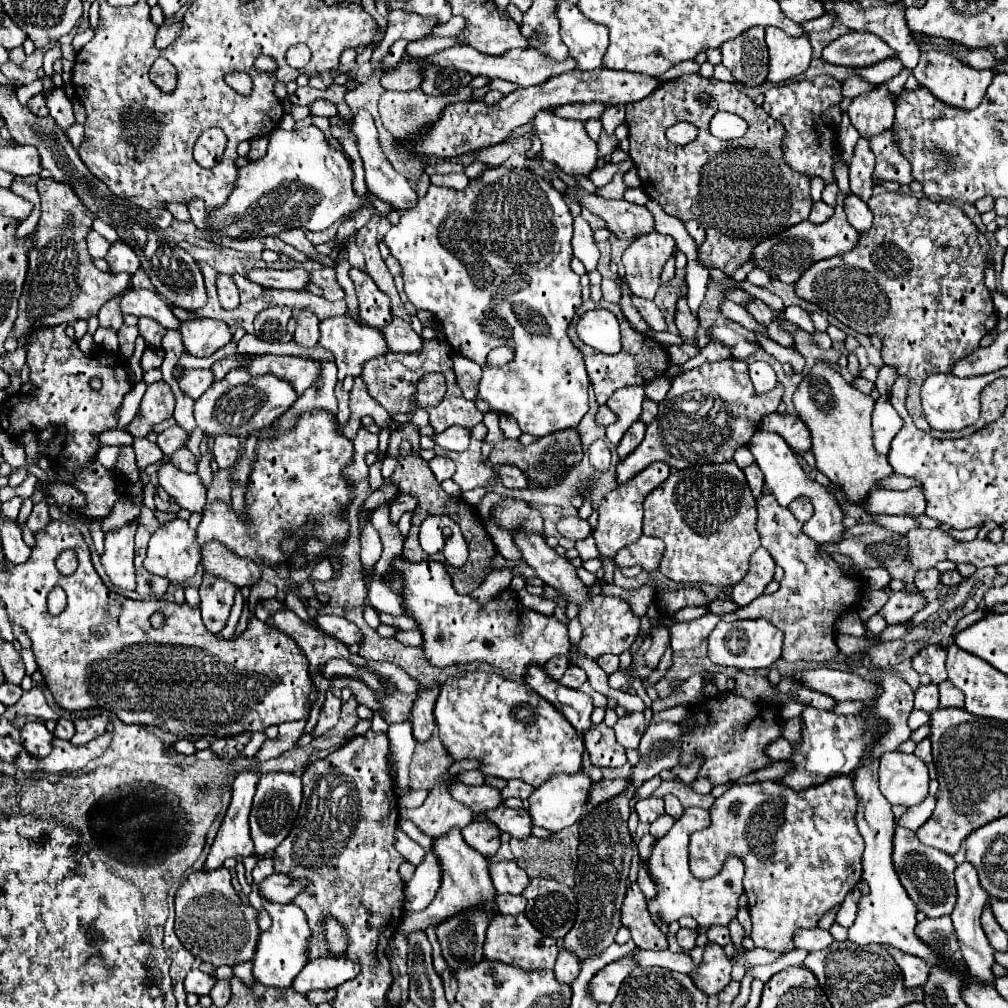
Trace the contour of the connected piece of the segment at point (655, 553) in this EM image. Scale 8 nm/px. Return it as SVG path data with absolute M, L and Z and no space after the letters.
M643 534L637 542L621 548L615 554L615 564L617 566L641 566L645 572L651 574L659 568L663 550L665 546L659 538L651 538Z

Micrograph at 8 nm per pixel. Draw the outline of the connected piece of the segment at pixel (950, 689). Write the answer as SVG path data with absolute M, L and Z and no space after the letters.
M949 680L939 684L939 692L941 692L941 700L939 706L941 708L963 708L963 692L959 688L955 688Z

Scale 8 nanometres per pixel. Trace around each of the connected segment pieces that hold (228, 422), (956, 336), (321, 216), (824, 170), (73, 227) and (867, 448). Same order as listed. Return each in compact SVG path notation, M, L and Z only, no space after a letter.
M233 368L225 374L223 380L217 380L197 402L195 402L195 420L197 426L211 434L231 434L247 438L249 434L273 424L285 410L293 406L297 392L293 386L273 374L253 376L245 368Z
M883 192L869 202L873 212L873 226L859 234L853 250L815 262L795 284L799 298L827 310L839 322L861 334L875 334L883 342L883 362L895 366L897 374L909 378L907 412L913 422L933 436L945 434L933 430L921 410L921 384L929 374L951 372L953 362L971 354L979 340L995 330L997 314L989 290L985 288L985 268L993 262L993 250L973 224L973 220L955 204L931 202L927 198L913 198L897 192Z
M317 126L291 132L277 128L269 134L267 154L237 170L235 188L225 204L205 212L205 226L233 240L277 236L289 228L319 232L363 204L353 190L353 170L347 156L333 150Z
M817 76L815 80L801 80L791 82L787 86L775 86L765 92L763 108L769 116L779 120L785 130L785 160L793 170L809 174L809 176L821 176L827 184L835 182L833 178L833 164L841 160L841 154L837 150L837 132L835 128L821 122L821 114L825 108L841 102L841 82L837 82L831 76Z
M39 178L37 192L41 196L41 216L35 232L29 234L33 250L29 252L27 280L19 298L19 316L15 322L17 338L21 338L29 326L73 324L77 318L89 320L109 298L125 292L129 286L127 274L109 274L95 268L87 250L87 234L93 220L87 216L87 208L73 188L53 178Z
M817 362L813 370L803 376L803 382L793 396L793 404L811 432L811 452L817 470L823 472L831 484L841 488L851 504L863 504L869 492L877 490L879 482L893 474L887 456L879 454L873 446L871 414L875 400L847 384L841 374L831 370L825 362Z

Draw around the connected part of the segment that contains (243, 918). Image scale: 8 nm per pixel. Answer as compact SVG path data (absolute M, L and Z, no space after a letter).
M221 866L211 872L193 872L175 892L175 914L175 932L181 944L203 962L211 962L215 966L235 966L239 962L253 960L261 934L257 924L259 912L251 904L243 904L231 884L231 872L227 868Z

